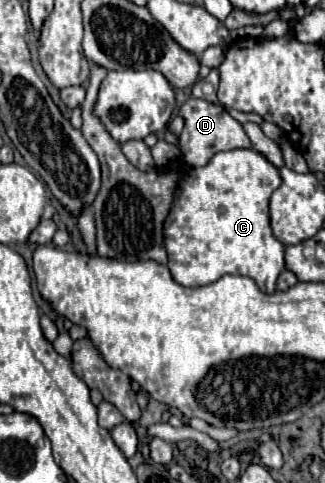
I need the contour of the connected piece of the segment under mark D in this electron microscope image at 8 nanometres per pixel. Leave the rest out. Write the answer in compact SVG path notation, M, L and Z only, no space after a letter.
M191 97L179 107L179 115L185 121L185 127L183 127L181 137L179 137L179 149L181 149L183 159L191 167L207 165L207 161L209 161L209 157L213 157L213 153L251 147L251 141L249 141L247 133L243 131L243 125L239 121L235 121L221 105L213 105L205 99Z

